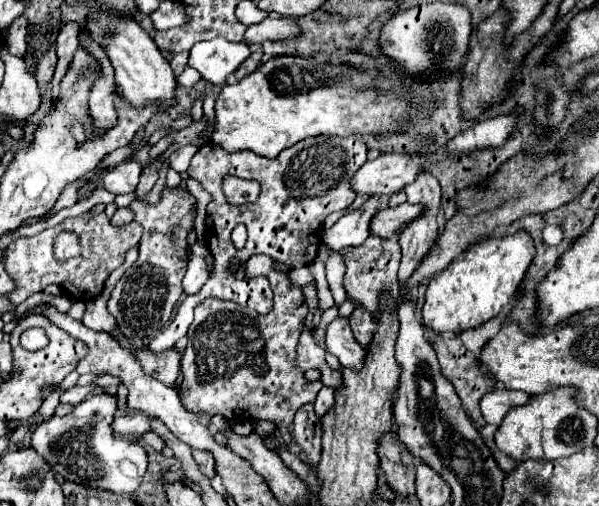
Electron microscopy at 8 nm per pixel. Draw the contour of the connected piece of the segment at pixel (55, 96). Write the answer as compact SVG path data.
M65 24L63 30L59 30L57 34L57 56L59 56L59 62L57 62L57 68L55 68L55 76L53 76L53 92L51 92L51 100L59 100L61 96L61 80L65 76L65 70L69 68L71 60L73 60L73 52L77 50L79 46L79 26L77 24Z

